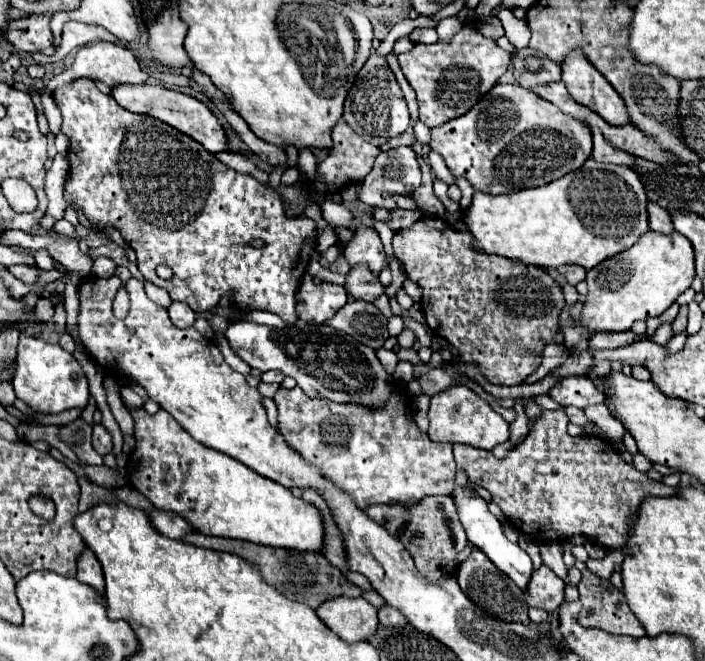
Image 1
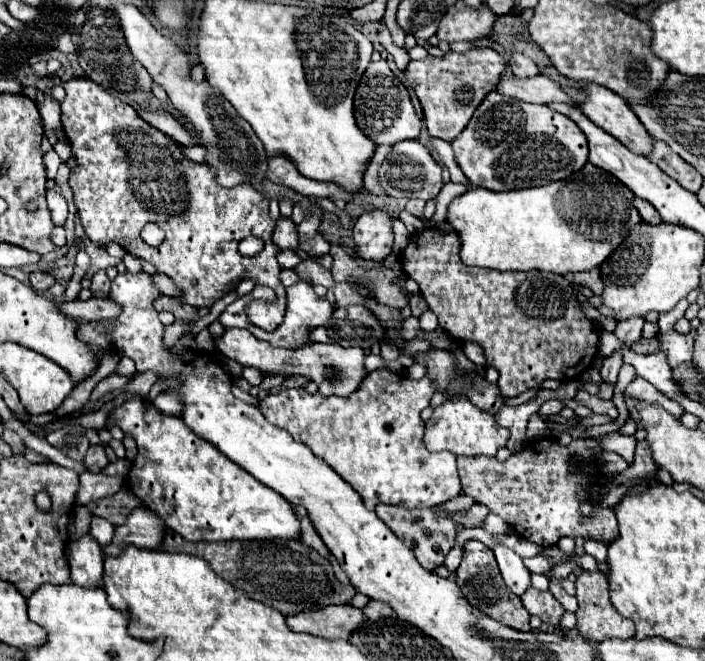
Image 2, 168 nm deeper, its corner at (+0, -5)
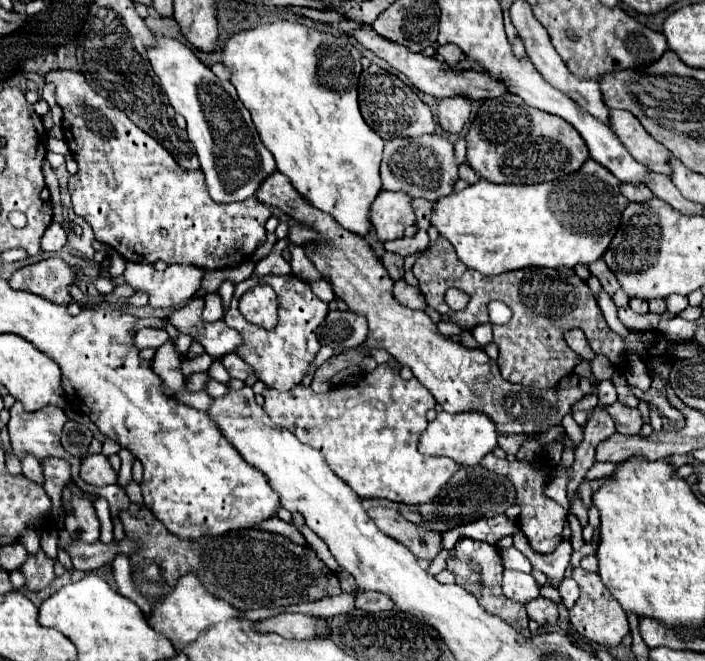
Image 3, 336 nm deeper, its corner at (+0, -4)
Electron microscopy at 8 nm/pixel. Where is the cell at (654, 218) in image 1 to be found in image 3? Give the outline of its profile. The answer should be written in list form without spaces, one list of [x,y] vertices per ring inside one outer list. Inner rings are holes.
[[[620,182],[620,188],[622,188],[622,194],[630,200],[630,202],[648,202],[650,196],[654,196],[646,186],[642,184],[622,184]]]

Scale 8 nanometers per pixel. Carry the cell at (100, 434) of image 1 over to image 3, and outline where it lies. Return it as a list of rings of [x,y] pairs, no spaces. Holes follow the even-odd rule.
[[[94,454],[82,460],[80,478],[90,486],[108,486],[116,484],[116,472],[112,470],[110,462],[102,454]]]

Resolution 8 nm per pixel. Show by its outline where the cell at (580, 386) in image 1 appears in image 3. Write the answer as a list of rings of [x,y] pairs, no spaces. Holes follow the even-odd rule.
[[[620,402],[608,406],[608,414],[612,416],[618,434],[638,434],[644,424],[644,418],[638,408],[628,408]]]

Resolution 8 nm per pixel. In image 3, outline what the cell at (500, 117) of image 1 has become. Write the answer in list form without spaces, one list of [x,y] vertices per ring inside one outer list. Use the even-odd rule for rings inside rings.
[[[504,94],[500,98],[490,98],[484,100],[468,134],[466,134],[466,144],[468,144],[468,164],[476,170],[480,178],[486,178],[496,184],[540,184],[540,182],[550,182],[560,176],[576,172],[588,158],[590,154],[586,152],[586,142],[566,120],[546,114],[536,108],[528,108],[522,98],[514,94]]]

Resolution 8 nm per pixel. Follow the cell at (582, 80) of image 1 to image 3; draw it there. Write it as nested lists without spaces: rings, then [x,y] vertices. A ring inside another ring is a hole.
[[[610,110],[610,122],[616,136],[622,140],[626,150],[634,160],[644,164],[652,172],[670,176],[670,158],[672,152],[658,144],[642,124],[626,110]]]

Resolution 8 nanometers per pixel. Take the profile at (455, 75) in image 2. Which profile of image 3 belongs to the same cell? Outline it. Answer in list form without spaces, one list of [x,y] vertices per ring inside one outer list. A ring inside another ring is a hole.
[[[454,96],[454,98],[438,100],[440,126],[450,134],[458,134],[462,130],[462,126],[470,118],[470,112],[472,112],[472,100],[468,98]]]

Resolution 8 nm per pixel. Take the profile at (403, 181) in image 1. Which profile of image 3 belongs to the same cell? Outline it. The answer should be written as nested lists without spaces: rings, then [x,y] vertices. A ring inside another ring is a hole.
[[[426,134],[420,138],[392,138],[384,146],[380,174],[384,190],[406,192],[412,198],[424,198],[436,202],[440,196],[452,194],[454,184],[458,180],[454,144],[440,134]]]

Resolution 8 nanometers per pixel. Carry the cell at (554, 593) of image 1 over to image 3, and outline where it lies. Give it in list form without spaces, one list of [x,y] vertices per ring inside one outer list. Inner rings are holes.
[[[536,598],[536,600],[526,602],[526,612],[528,612],[530,620],[538,622],[540,626],[544,626],[544,624],[554,626],[558,620],[556,604],[552,600],[546,600],[546,598]]]

